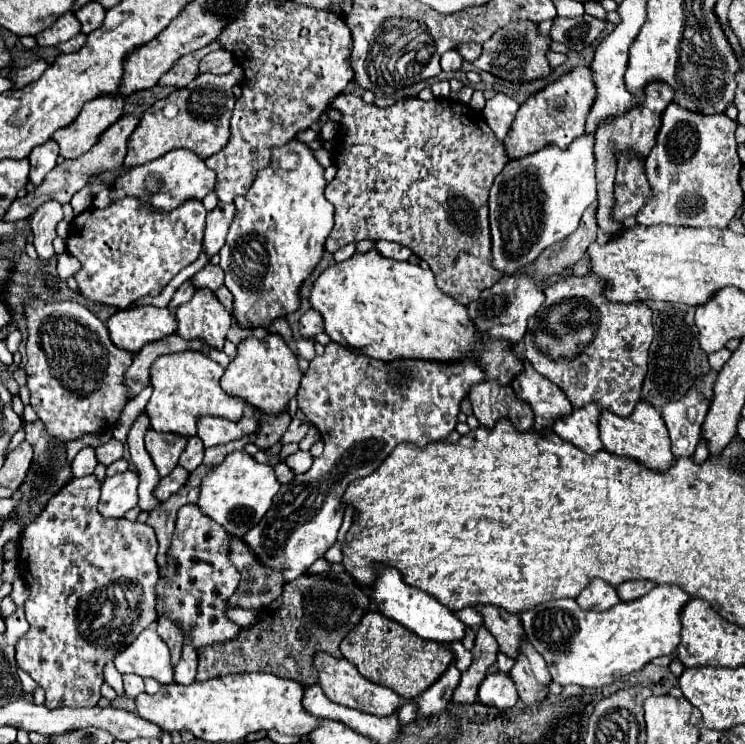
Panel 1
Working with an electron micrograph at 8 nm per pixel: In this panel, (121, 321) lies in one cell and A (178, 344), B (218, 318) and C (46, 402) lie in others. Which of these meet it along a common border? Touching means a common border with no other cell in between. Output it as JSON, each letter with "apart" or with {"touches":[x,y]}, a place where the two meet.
{"A":{"touches":[153,341]},"B":{"touches":[176,321]},"C":{"touches":[114,343]}}

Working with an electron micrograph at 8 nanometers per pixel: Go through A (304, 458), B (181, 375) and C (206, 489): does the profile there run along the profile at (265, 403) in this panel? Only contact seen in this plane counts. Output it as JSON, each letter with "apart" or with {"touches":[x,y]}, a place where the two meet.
{"A":"apart","B":{"touches":[228,393]},"C":"apart"}

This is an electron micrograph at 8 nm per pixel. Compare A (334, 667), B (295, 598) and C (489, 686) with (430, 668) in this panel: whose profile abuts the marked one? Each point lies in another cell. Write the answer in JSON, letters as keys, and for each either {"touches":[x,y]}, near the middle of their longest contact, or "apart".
{"A":{"touches":[373,681]},"B":{"touches":[348,633]},"C":"apart"}

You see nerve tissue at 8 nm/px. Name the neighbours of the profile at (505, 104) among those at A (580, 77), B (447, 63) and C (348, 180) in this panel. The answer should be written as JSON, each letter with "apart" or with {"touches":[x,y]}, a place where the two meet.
{"A":{"touches":[511,123]},"B":"apart","C":{"touches":[490,127]}}

